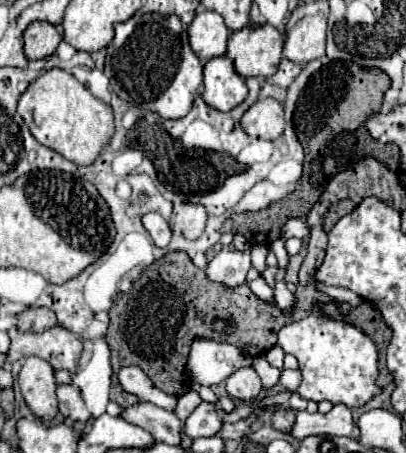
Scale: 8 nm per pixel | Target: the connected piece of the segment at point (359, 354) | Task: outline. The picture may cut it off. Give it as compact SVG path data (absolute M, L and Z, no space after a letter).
M313 308L309 318L291 322L279 330L277 344L299 360L299 370L303 382L299 394L305 400L321 402L329 400L333 404L345 404L349 408L359 408L371 400L381 388L377 388L377 348L359 328L347 326L345 322L331 320L319 314L319 308Z

